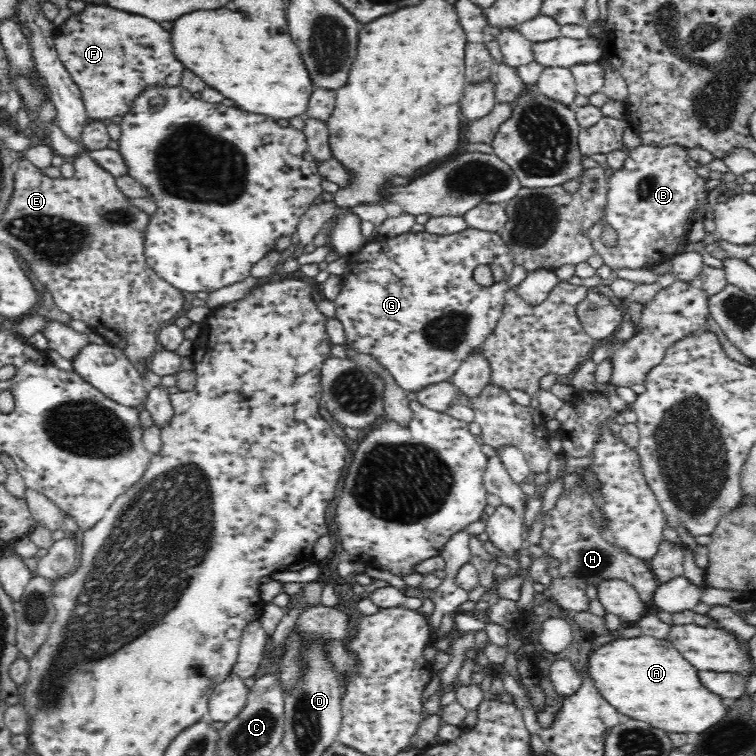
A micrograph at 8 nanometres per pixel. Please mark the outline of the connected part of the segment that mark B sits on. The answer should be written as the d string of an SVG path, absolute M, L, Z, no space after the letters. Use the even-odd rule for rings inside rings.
M680 144L670 146L639 145L627 150L628 156L624 164L612 172L609 178L609 190L607 194L606 222L593 226L589 230L589 237L596 253L602 256L604 264L610 266L613 272L620 269L642 269L655 265L659 260L673 258L678 252L678 246L686 241L686 234L690 220L688 214L708 204L702 204L706 198L705 188L709 181L703 173L689 165L692 160L690 149ZM612 228L616 234L616 242L612 246L606 246L604 242L604 230Z

